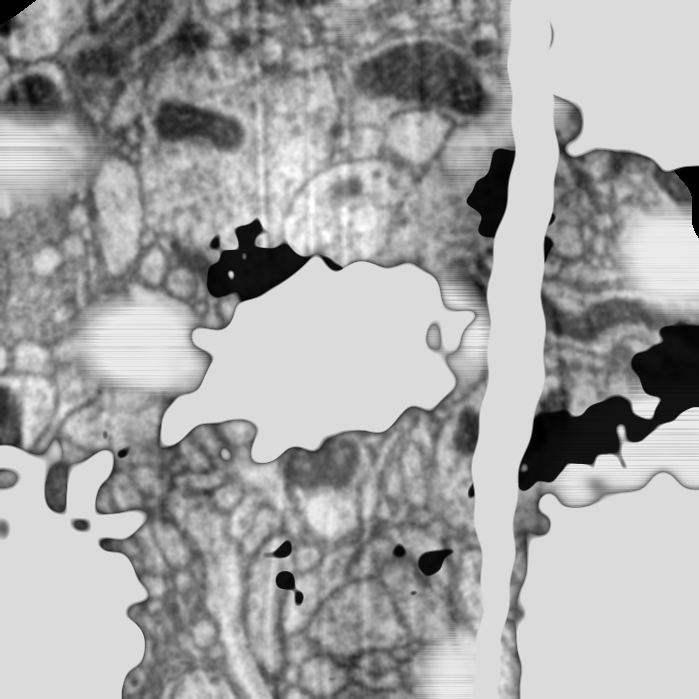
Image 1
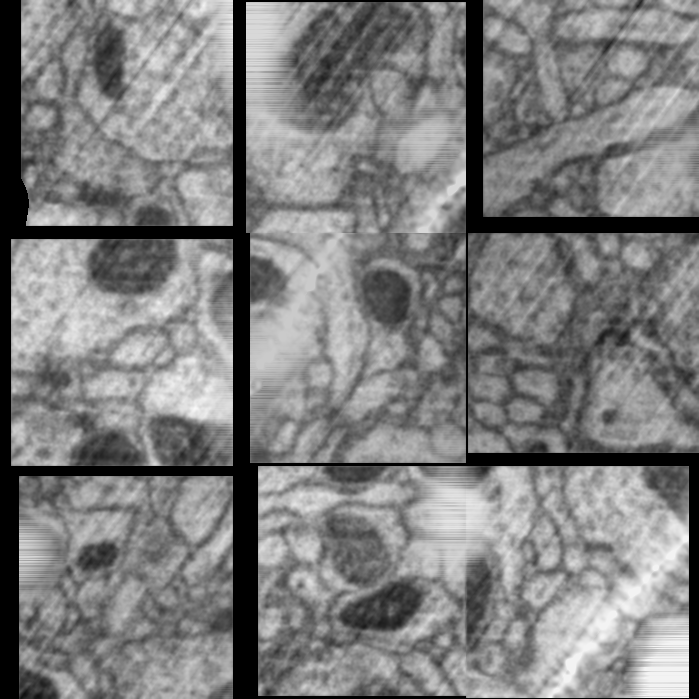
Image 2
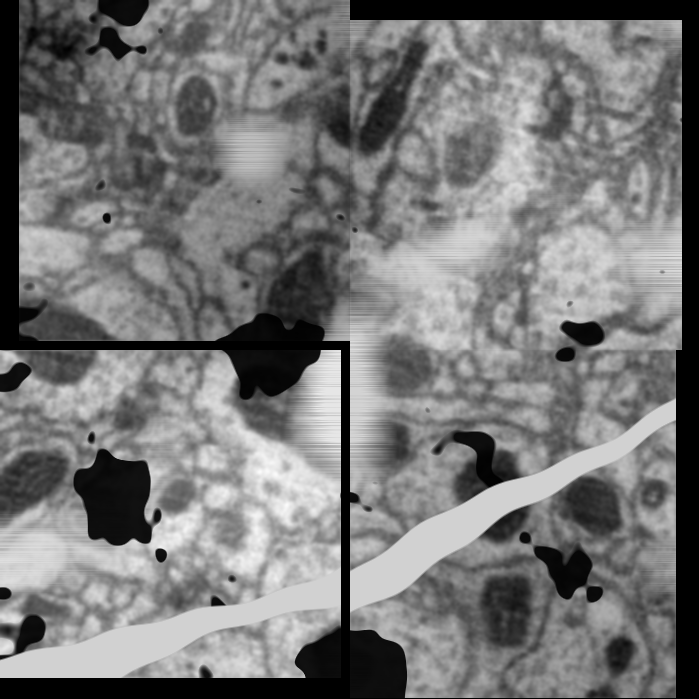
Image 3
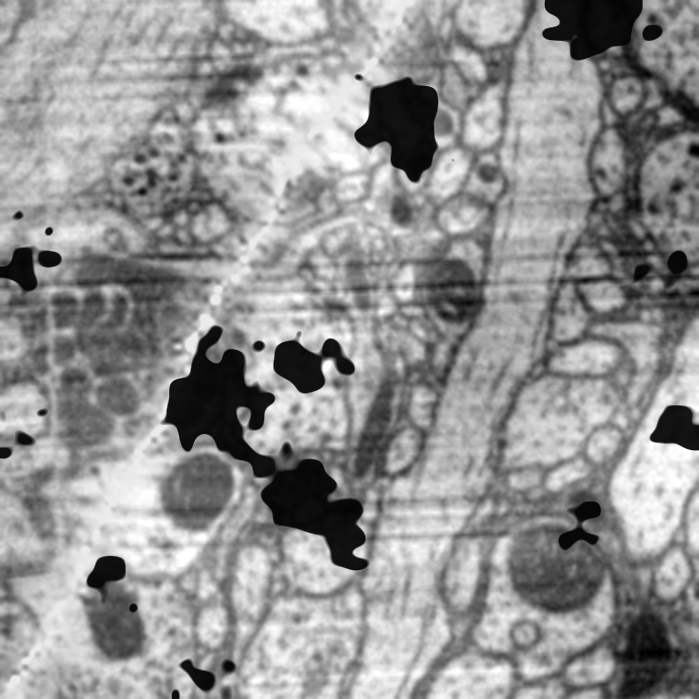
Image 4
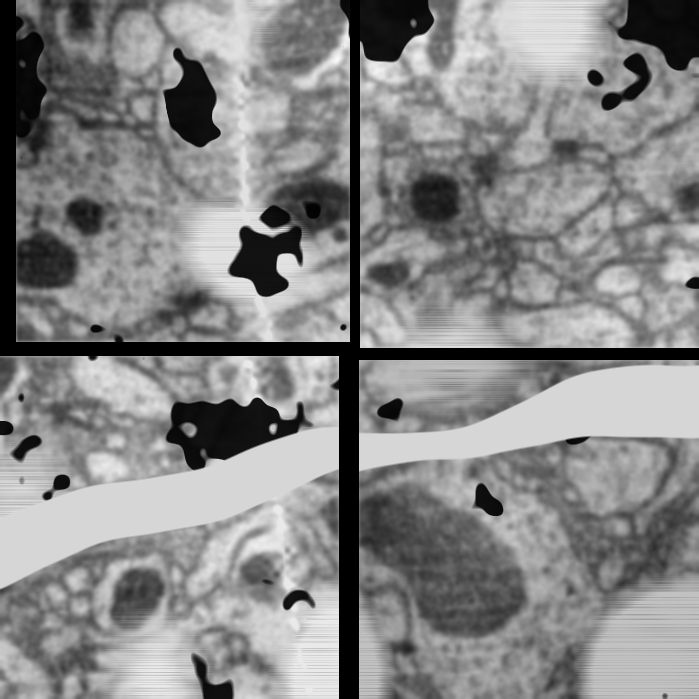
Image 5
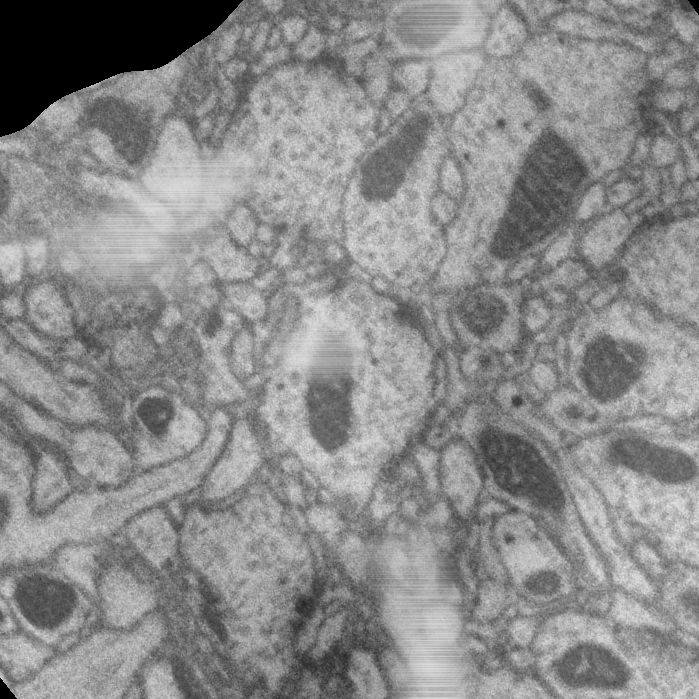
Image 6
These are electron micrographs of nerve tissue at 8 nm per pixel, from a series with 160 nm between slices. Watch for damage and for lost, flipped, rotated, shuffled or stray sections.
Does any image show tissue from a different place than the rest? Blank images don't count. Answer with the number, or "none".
4

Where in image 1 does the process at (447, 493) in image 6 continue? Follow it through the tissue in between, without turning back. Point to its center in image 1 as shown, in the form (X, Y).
(269, 570)

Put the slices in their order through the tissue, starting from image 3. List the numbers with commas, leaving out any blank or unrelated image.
3, 2, 5, 1, 6

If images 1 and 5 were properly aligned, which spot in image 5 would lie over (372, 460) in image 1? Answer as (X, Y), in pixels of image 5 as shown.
(428, 190)

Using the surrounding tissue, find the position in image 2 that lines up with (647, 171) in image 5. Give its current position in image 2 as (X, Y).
(135, 192)

